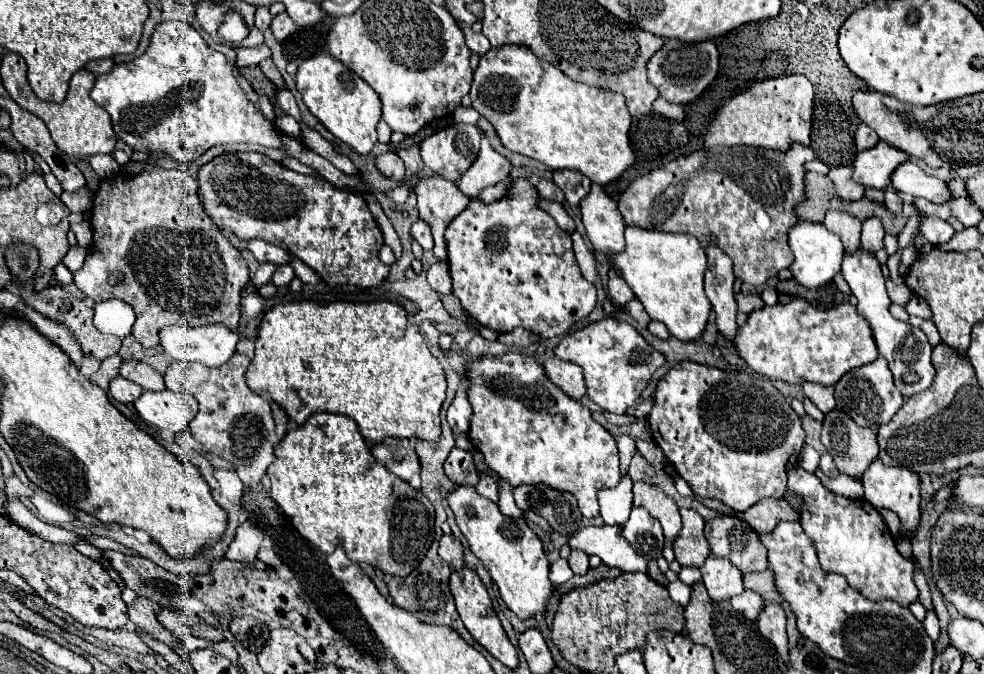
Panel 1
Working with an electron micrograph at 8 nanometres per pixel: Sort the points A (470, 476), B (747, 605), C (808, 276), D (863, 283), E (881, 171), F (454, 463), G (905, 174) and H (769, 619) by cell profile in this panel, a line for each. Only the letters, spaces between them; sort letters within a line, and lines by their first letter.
A F
B
C
D
E
G
H

